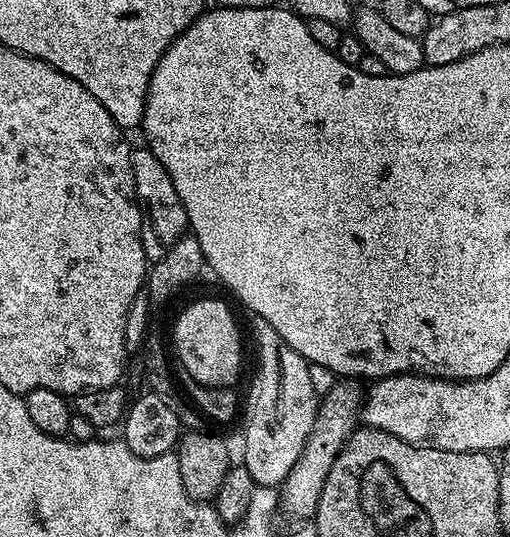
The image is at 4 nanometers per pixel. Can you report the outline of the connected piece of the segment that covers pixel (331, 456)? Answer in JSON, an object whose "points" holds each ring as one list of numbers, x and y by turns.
{"points":[[337,381,331,391,320,400,315,425,307,437,307,445,303,445,303,453,299,453,295,469,291,469,291,473,279,488,280,514,285,514,289,519,312,520,316,516,327,473,331,465,335,465,335,457,341,452,343,445,359,426,363,406,361,387,362,384,357,381]]}

